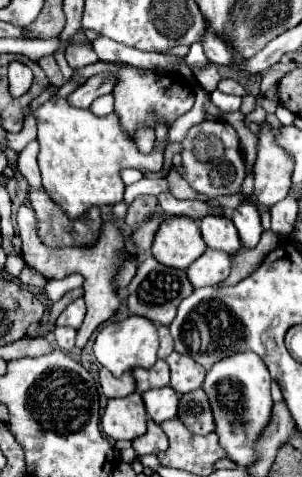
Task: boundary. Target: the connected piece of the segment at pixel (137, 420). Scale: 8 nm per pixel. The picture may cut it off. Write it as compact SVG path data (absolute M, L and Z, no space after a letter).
M131 393L125 399L109 399L101 417L101 427L107 437L119 441L143 435L147 431L147 413L139 393Z

